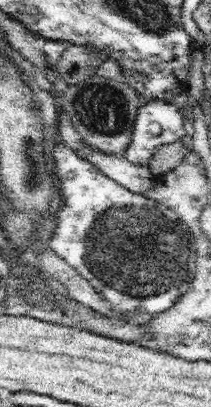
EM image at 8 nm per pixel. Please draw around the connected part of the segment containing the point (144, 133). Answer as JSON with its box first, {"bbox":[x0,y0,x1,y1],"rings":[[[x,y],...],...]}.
{"bbox":[122,100,184,166],"rings":[[[166,100],[143,103],[134,123],[131,142],[122,155],[139,166],[148,166],[156,147],[182,140],[184,117],[178,106]]]}

